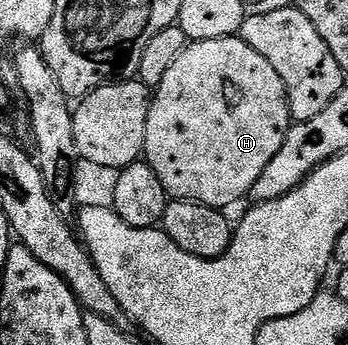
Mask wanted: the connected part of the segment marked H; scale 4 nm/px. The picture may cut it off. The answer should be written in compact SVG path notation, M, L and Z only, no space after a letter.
M241 36L192 41L187 44L184 51L180 51L176 63L172 63L172 67L168 67L164 79L153 90L148 111L144 160L147 165L152 167L152 171L156 171L156 179L160 179L160 183L164 183L167 198L175 201L199 201L202 205L226 211L229 210L229 205L236 204L241 197L245 198L249 194L252 183L256 183L256 179L260 179L264 167L268 167L268 163L272 163L272 159L276 159L276 151L280 151L280 147L284 147L284 139L288 135L291 124L290 104L286 98L284 83L280 79L280 75L276 75L272 63L268 63L268 59L264 59L264 55L260 55L260 51L252 51L252 47L248 47L248 43L244 43Z

